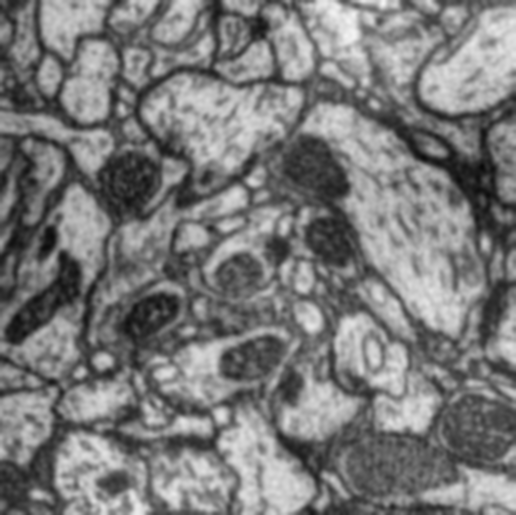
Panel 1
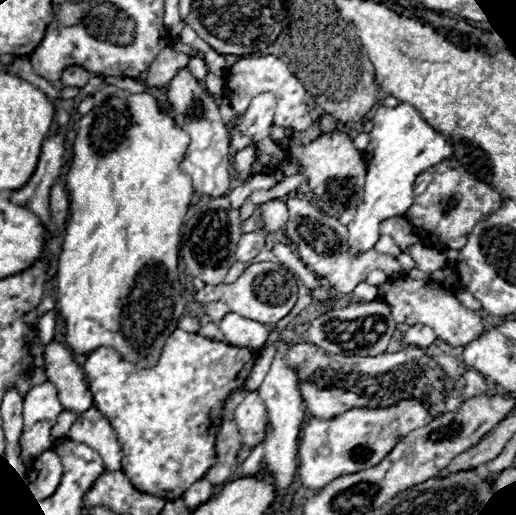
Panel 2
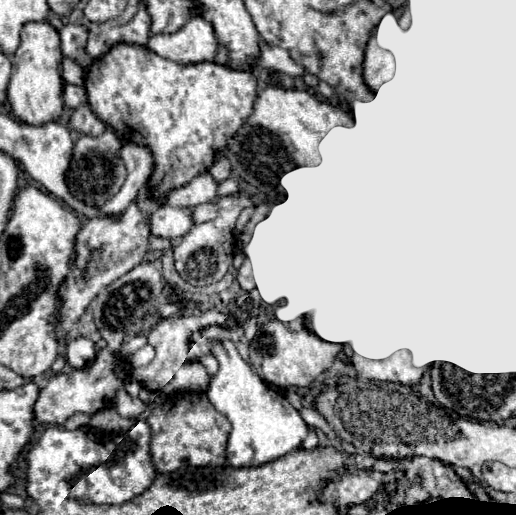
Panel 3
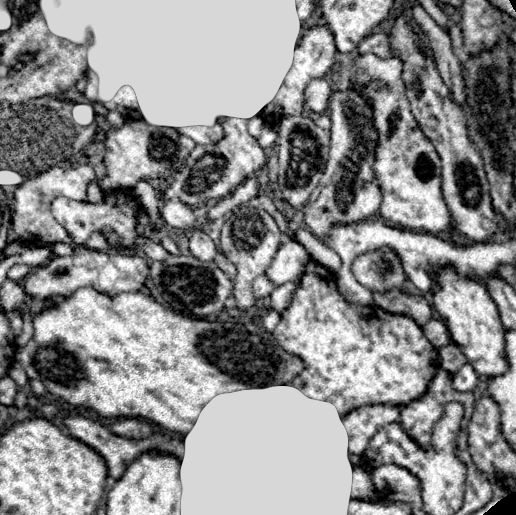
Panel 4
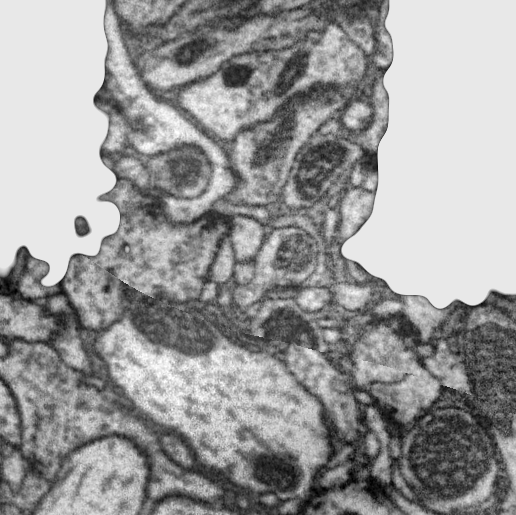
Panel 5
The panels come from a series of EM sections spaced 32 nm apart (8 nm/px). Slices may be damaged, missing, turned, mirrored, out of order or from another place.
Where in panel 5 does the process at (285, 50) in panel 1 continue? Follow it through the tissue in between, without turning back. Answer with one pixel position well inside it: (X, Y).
(14, 318)

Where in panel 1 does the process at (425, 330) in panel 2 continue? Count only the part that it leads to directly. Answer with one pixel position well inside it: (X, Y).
(102, 361)

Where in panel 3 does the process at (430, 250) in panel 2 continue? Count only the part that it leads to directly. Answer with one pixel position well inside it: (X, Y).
(130, 407)

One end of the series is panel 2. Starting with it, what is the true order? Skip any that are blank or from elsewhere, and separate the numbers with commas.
2, 4, 5, 3, 1

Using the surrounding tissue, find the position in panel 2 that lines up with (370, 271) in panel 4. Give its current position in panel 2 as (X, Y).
(251, 416)

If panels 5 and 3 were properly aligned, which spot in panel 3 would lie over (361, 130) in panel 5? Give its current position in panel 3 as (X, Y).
(95, 355)

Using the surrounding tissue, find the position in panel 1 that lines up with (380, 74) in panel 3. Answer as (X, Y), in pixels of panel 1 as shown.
(430, 94)

